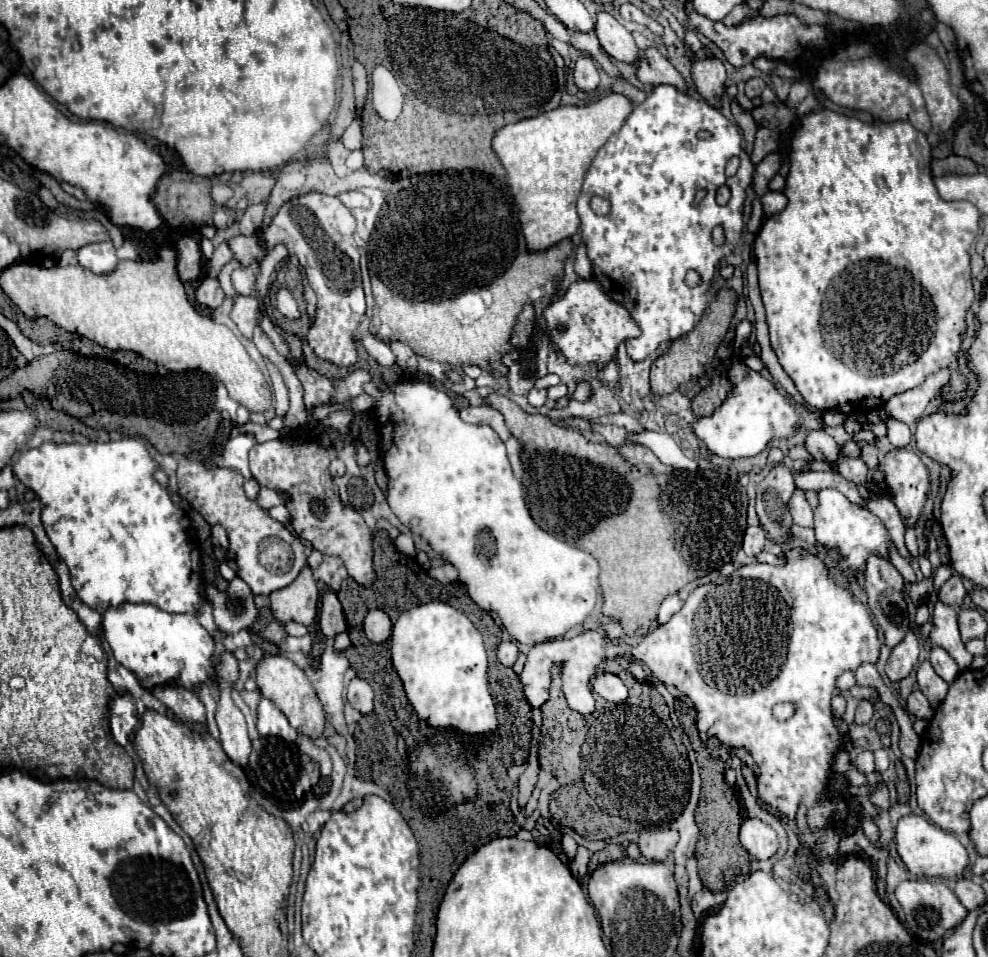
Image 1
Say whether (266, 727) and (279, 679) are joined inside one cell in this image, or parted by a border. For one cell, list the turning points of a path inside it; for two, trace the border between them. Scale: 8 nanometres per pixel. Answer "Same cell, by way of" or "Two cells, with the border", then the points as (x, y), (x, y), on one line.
Two cells, with the border (261, 697), (268, 697), (272, 700), (288, 717), (288, 722), (297, 730), (299, 735)

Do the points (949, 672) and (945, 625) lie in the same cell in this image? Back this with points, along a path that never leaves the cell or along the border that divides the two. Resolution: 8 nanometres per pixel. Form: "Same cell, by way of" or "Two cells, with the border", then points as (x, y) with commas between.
Two cells, with the border (932, 646), (944, 648), (956, 661), (961, 671)

